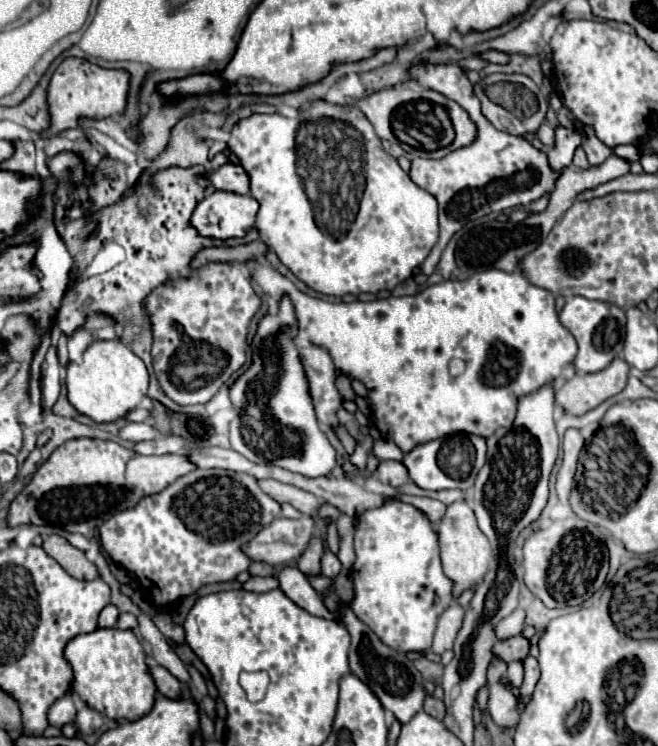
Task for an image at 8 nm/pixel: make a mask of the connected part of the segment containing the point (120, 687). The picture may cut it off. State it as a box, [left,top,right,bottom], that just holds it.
[63,628,157,722]

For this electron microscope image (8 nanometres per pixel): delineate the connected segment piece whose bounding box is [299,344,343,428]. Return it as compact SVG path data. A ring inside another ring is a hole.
M309 344L299 350L301 362L305 362L305 374L309 384L309 394L313 400L313 408L317 412L317 420L321 426L335 428L339 424L335 412L341 408L341 394L335 388L335 368L327 350Z

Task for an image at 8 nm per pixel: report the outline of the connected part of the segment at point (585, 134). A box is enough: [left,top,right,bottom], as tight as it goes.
[581,130,613,166]

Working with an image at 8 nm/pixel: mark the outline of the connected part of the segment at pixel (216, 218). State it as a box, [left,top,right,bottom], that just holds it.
[191,190,259,238]

